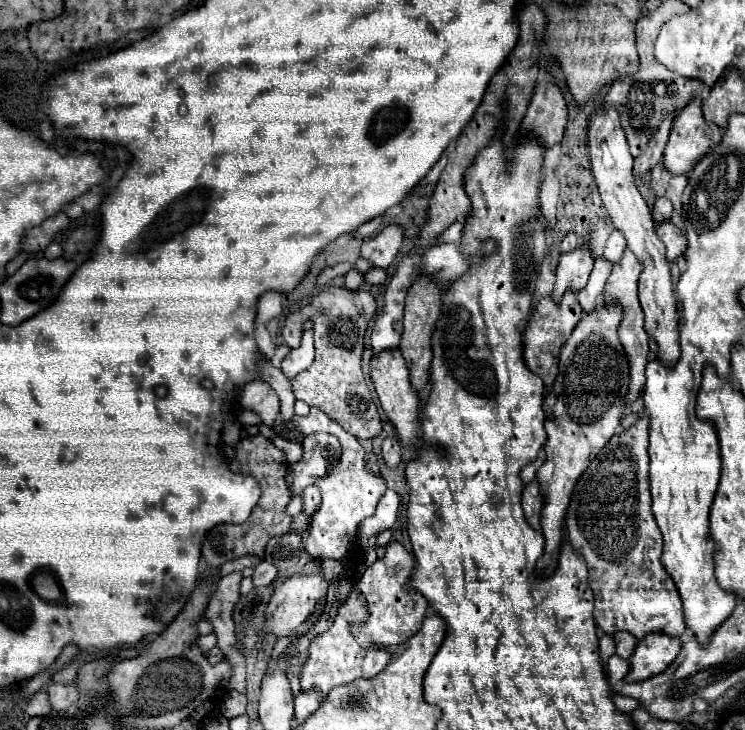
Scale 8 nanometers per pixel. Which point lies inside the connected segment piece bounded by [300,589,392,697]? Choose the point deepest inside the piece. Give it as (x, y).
(335, 658)

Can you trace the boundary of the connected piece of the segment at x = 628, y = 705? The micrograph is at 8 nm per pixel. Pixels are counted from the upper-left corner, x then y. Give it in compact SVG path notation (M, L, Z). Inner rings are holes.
M614 695L612 700L616 708L623 713L630 714L634 709L639 708L638 702L630 697Z

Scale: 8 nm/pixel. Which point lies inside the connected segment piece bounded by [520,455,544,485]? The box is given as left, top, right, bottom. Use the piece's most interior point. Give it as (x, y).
(528, 473)

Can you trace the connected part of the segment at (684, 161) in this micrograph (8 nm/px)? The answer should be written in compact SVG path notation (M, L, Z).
M694 99L690 101L690 105L686 105L686 109L682 109L682 113L674 119L674 125L670 129L670 137L664 149L664 165L670 173L674 175L688 175L694 165L712 149L718 145L718 141L722 139L720 127L714 123L708 123L702 115L702 101Z

